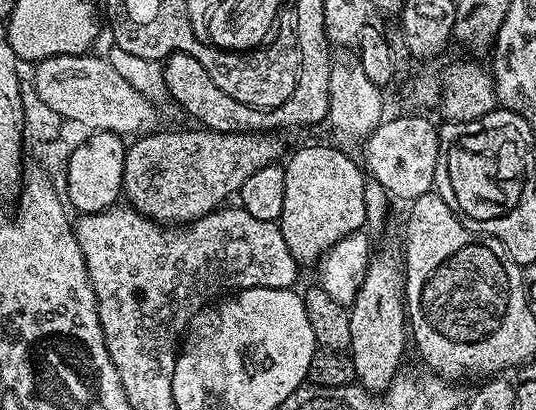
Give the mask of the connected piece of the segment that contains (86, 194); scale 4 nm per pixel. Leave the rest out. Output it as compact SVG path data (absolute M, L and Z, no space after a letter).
M96 131L86 136L87 139L71 153L70 160L66 163L64 195L69 206L73 210L75 207L78 213L98 215L101 211L109 211L119 202L122 195L127 144L123 136L110 131Z

